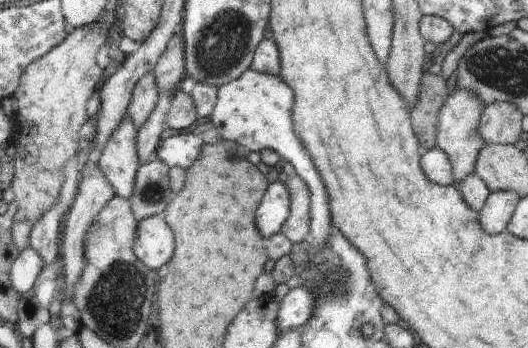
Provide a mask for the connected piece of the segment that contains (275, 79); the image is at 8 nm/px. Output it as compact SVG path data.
M253 68L246 69L237 79L223 84L217 90L215 107L211 112L211 121L220 138L235 141L243 145L247 153L251 151L263 151L272 149L285 161L289 161L295 169L295 175L307 184L311 196L310 206L310 262L315 263L321 249L329 243L329 235L335 229L332 225L331 213L329 213L329 197L321 183L319 173L313 167L313 161L309 159L305 147L294 132L292 122L292 109L294 93L292 89L279 77Z

